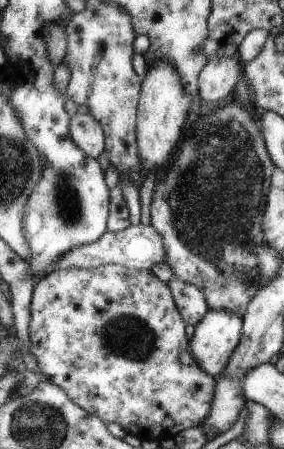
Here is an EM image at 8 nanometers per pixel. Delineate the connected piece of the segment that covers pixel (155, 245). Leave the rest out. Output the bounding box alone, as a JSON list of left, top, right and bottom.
[52,225,167,270]

